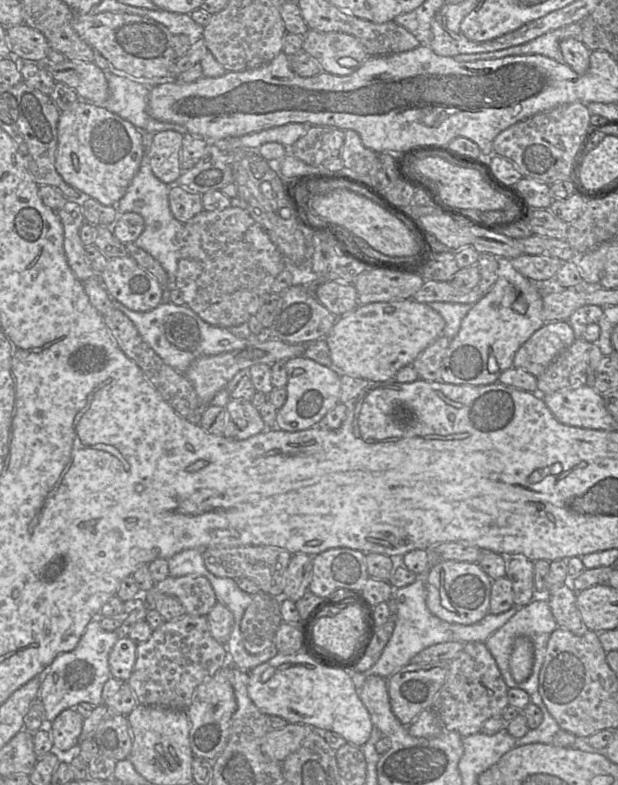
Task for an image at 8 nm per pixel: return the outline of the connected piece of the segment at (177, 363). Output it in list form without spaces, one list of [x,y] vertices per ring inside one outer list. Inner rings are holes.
[[[113,302],[113,304],[116,309],[122,311],[134,323],[142,339],[164,363],[182,374],[198,357],[231,352],[268,340],[268,334],[264,328],[260,335],[251,333],[249,338],[238,338],[228,328],[208,324],[186,304],[176,305],[172,302],[161,302],[156,308],[145,312],[130,310],[120,302],[119,304]]]

